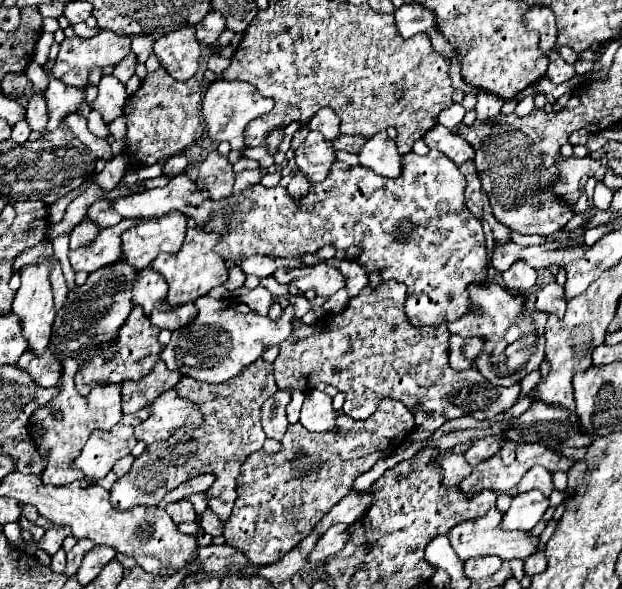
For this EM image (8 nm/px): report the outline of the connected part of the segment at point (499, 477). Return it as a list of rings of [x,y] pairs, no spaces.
[[[507,441],[495,457],[491,457],[489,461],[479,463],[479,465],[473,469],[473,473],[471,473],[467,479],[463,479],[463,483],[461,483],[459,487],[469,499],[471,499],[475,493],[485,491],[485,489],[491,489],[491,491],[497,491],[497,493],[505,493],[505,491],[513,489],[513,487],[519,483],[519,479],[521,479],[533,465],[543,465],[543,467],[549,469],[549,471],[569,471],[569,469],[573,467],[573,463],[571,463],[567,457],[557,455],[555,451],[551,451],[549,447],[545,447],[545,445],[541,445],[541,443],[515,443],[515,441]]]

